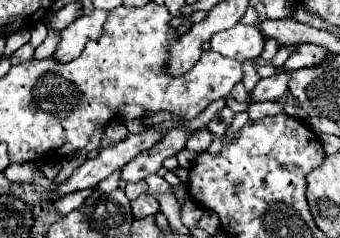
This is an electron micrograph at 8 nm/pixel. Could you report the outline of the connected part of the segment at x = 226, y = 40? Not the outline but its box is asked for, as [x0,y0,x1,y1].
[210,24,264,60]

